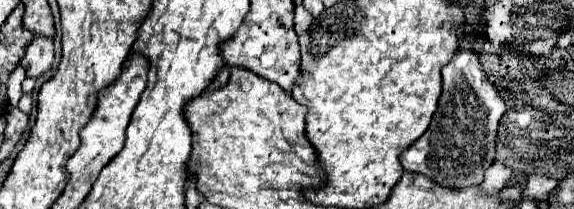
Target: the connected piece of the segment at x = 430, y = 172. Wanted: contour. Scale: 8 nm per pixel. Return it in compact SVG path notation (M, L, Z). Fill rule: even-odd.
M460 43L456 55L442 67L442 95L438 109L420 141L414 141L402 155L406 171L420 173L436 185L448 189L466 189L480 185L484 171L496 159L496 131L506 111L498 91L486 79L482 65L468 43Z

